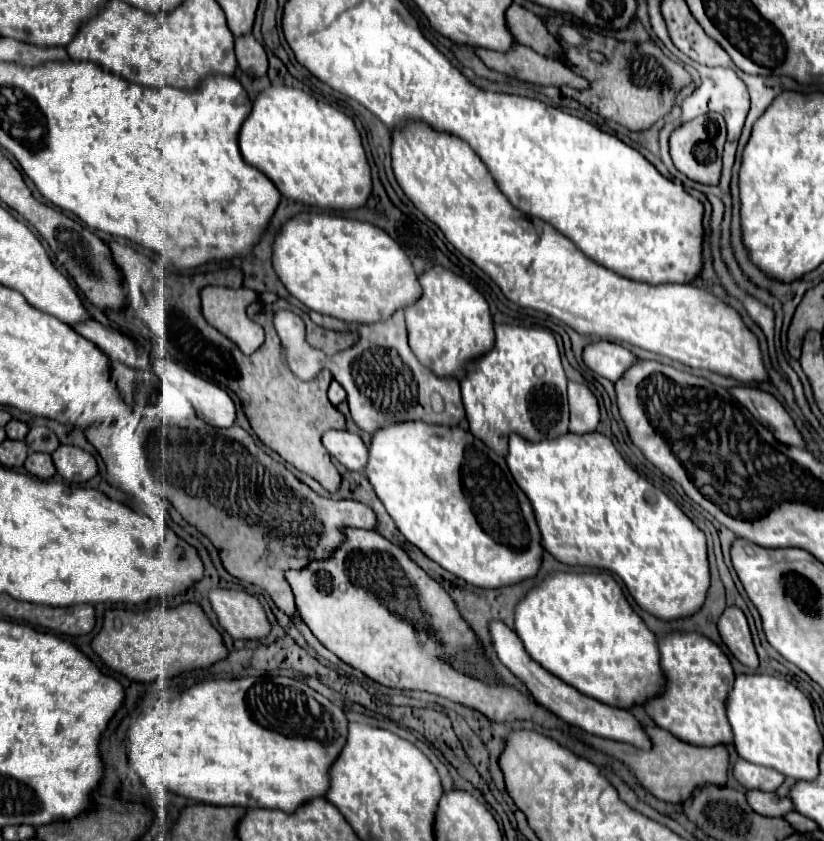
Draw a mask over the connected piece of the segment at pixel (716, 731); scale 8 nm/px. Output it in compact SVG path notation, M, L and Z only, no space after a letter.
M674 632L658 642L660 664L668 680L668 690L644 704L648 716L664 730L684 742L698 746L732 744L734 734L726 718L726 698L734 684L734 670L728 656L702 634Z

